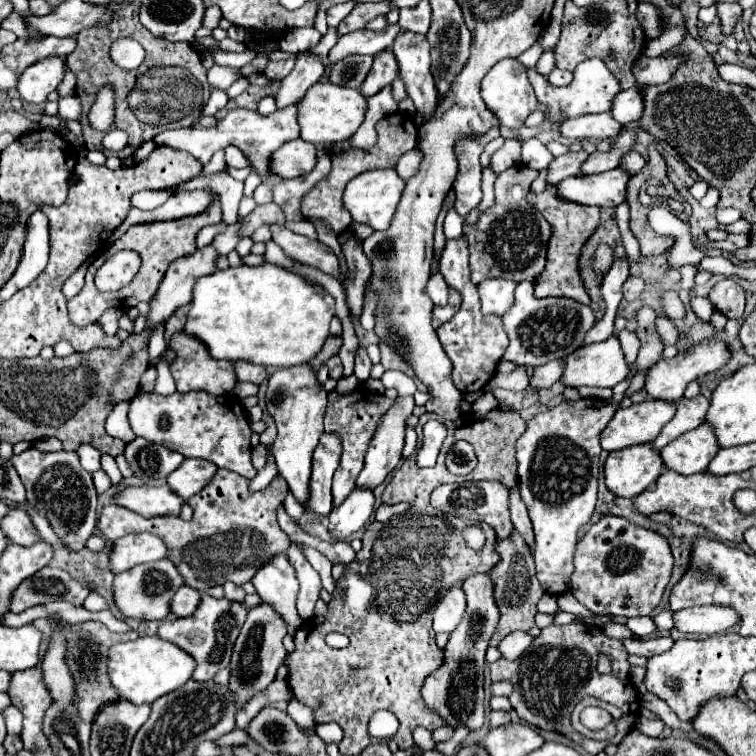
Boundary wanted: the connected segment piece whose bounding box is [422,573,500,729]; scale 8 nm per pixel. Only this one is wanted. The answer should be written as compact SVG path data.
M488 573L472 575L462 585L468 607L460 627L450 635L450 641L444 649L444 663L438 671L426 677L422 685L422 699L426 709L438 713L448 727L456 729L464 725L468 729L480 729L484 723L484 657L488 641L496 631L500 613L494 603L494 583Z

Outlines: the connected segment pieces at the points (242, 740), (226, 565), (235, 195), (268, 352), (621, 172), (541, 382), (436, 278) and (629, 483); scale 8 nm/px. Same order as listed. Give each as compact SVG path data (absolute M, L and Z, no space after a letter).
M234 729L232 733L224 735L224 739L218 739L218 741L216 741L216 745L220 745L220 747L232 747L232 745L248 745L248 743L250 743L250 739L248 739L246 731L242 731L242 729Z
M218 469L212 483L188 501L194 509L192 521L182 521L180 517L146 519L126 507L106 505L100 515L100 531L110 541L136 531L158 535L168 545L168 559L176 563L184 583L198 591L222 585L224 581L244 585L246 581L252 581L256 571L274 555L286 553L290 547L288 535L276 521L276 509L284 503L286 495L288 485L282 475L276 475L266 489L254 493L250 491L250 479L228 469Z
M220 171L218 175L210 175L210 177L196 177L181 183L177 189L187 191L218 189L218 195L222 201L224 223L234 225L238 221L238 203L242 199L242 183L232 179L228 173Z
M264 261L256 267L228 267L204 279L198 279L184 331L200 337L200 341L204 341L214 359L244 359L264 367L294 367L312 361L320 353L324 341L330 335L328 329L334 315L336 301L328 291L318 285L306 283L306 279L302 279L294 271L288 271L282 265Z
M616 167L604 173L568 177L560 181L556 189L562 199L574 203L596 207L618 207L622 201L626 201L626 183L630 177L632 175L626 169Z
M563 359L549 361L546 365L536 367L529 383L535 389L547 389L556 383L564 371Z
M432 271L430 281L426 285L426 293L434 301L434 305L446 305L448 303L448 285L438 271Z
M652 443L612 451L604 463L606 487L620 497L636 497L656 483L664 461Z

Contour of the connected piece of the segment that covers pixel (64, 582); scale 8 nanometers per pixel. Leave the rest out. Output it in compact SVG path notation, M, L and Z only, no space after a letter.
M44 567L16 589L16 595L12 597L12 611L20 613L28 607L50 601L68 601L76 607L82 607L88 593L90 591L66 571Z

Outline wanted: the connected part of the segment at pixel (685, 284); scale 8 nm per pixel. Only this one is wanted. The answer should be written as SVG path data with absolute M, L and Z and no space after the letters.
M687 264L681 267L680 273L681 273L681 283L683 289L686 288L691 289L695 285L694 277L697 273L696 266L697 265Z

